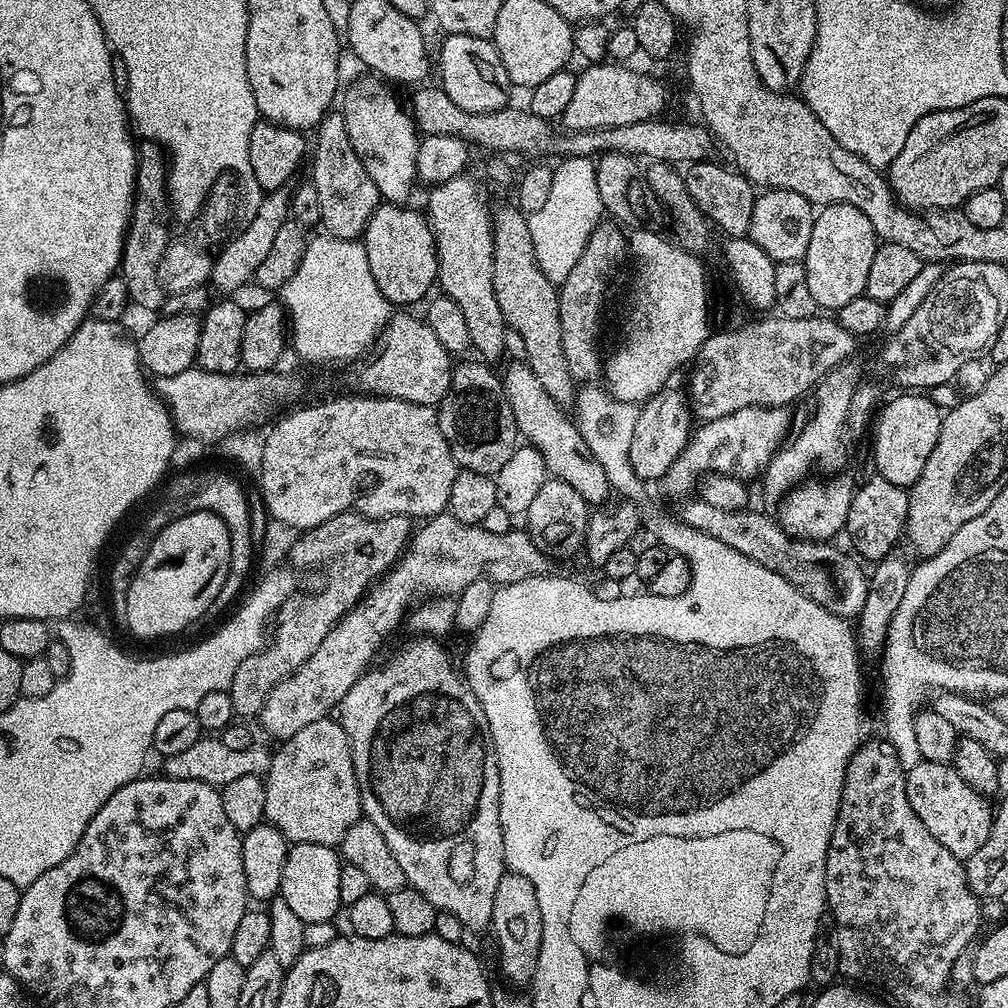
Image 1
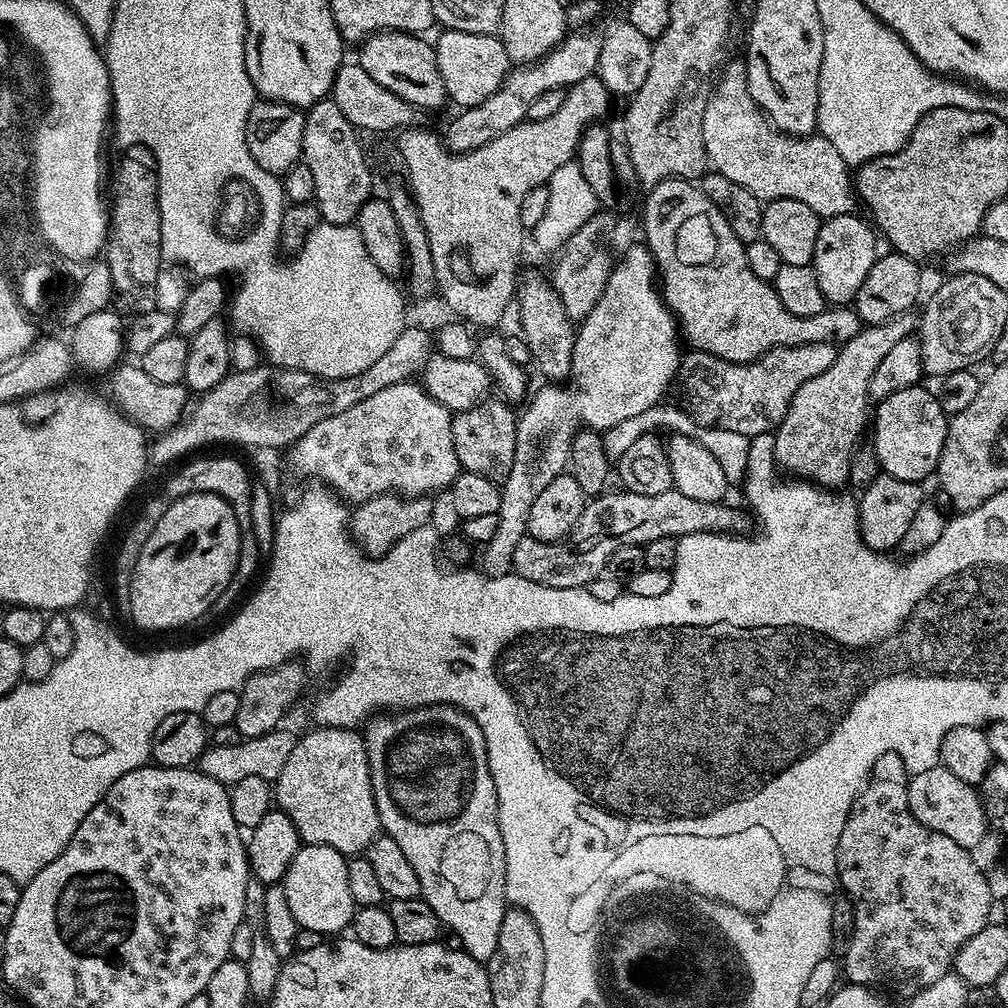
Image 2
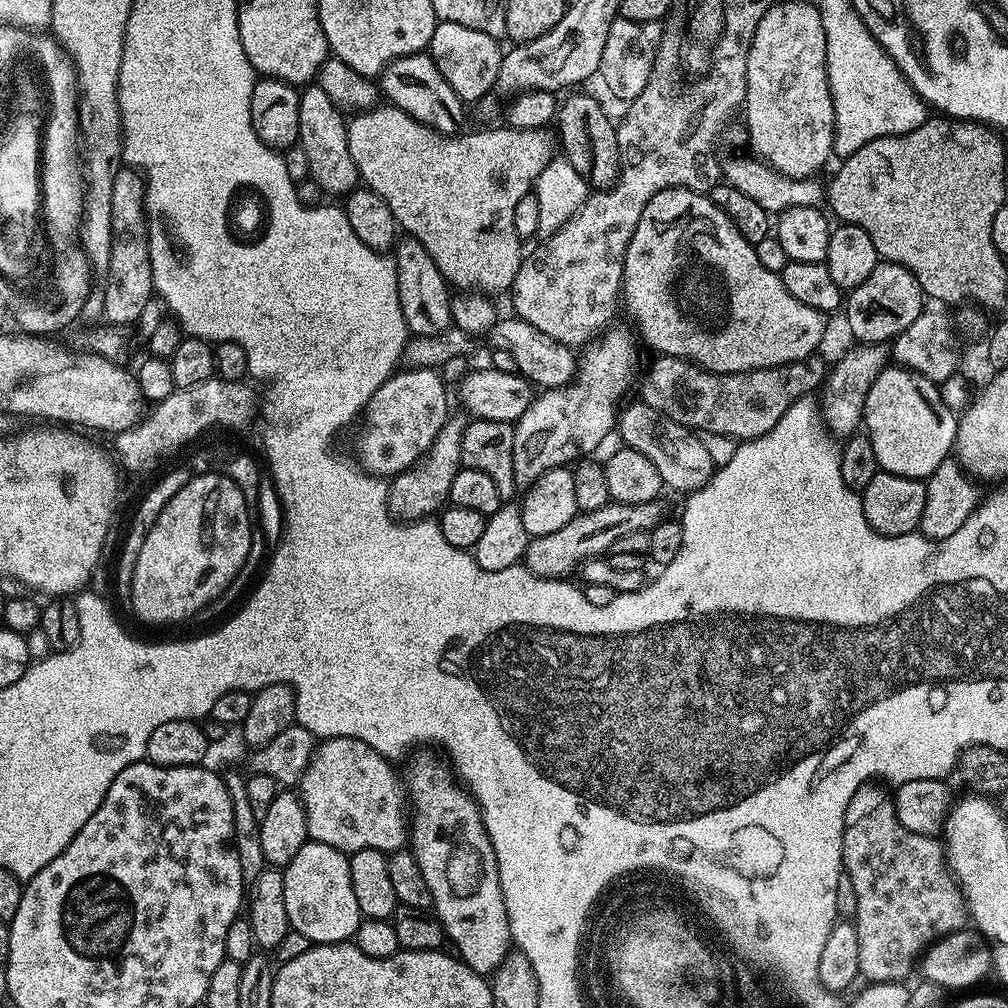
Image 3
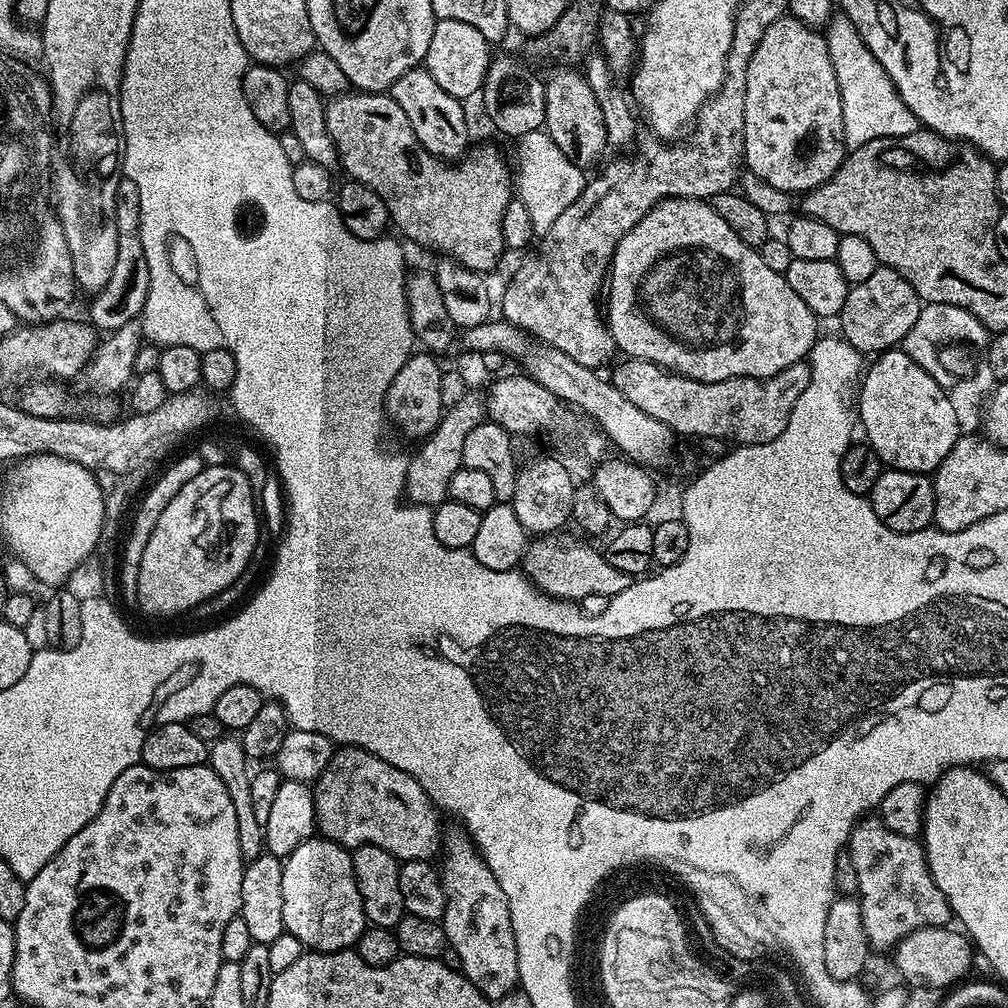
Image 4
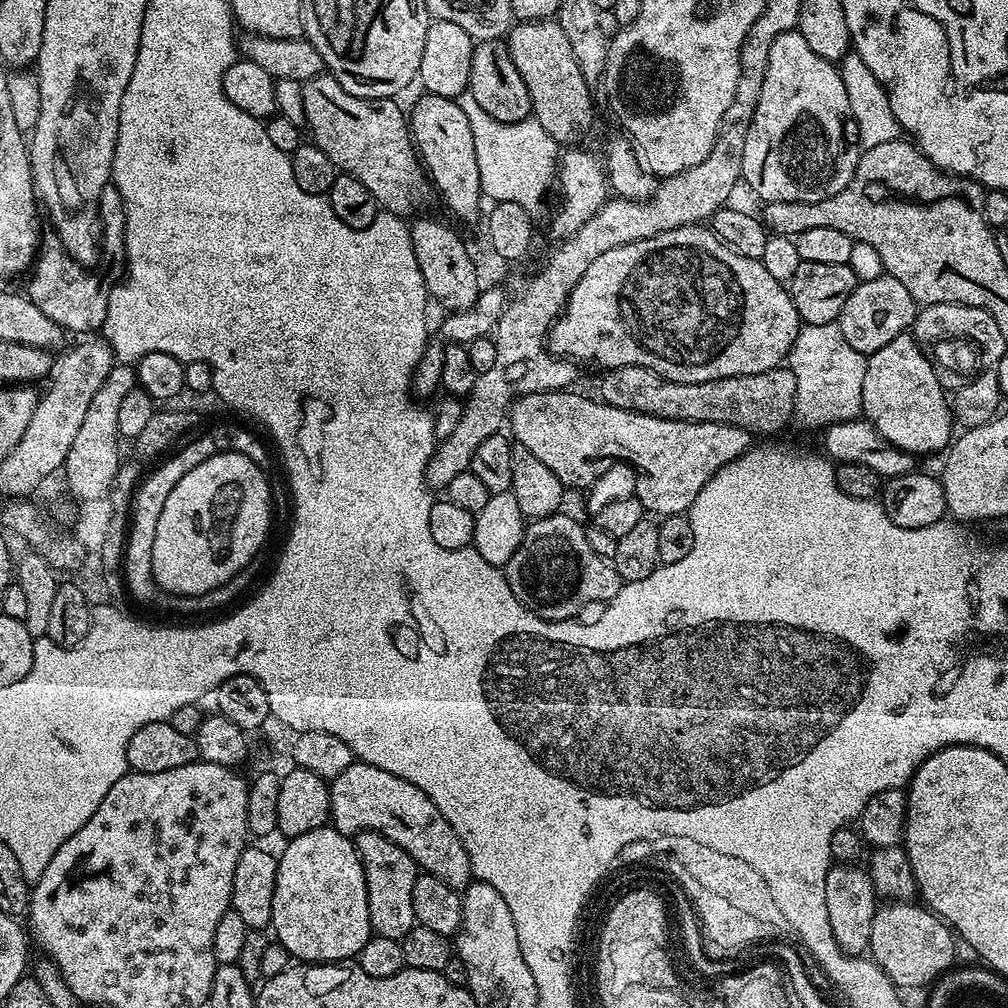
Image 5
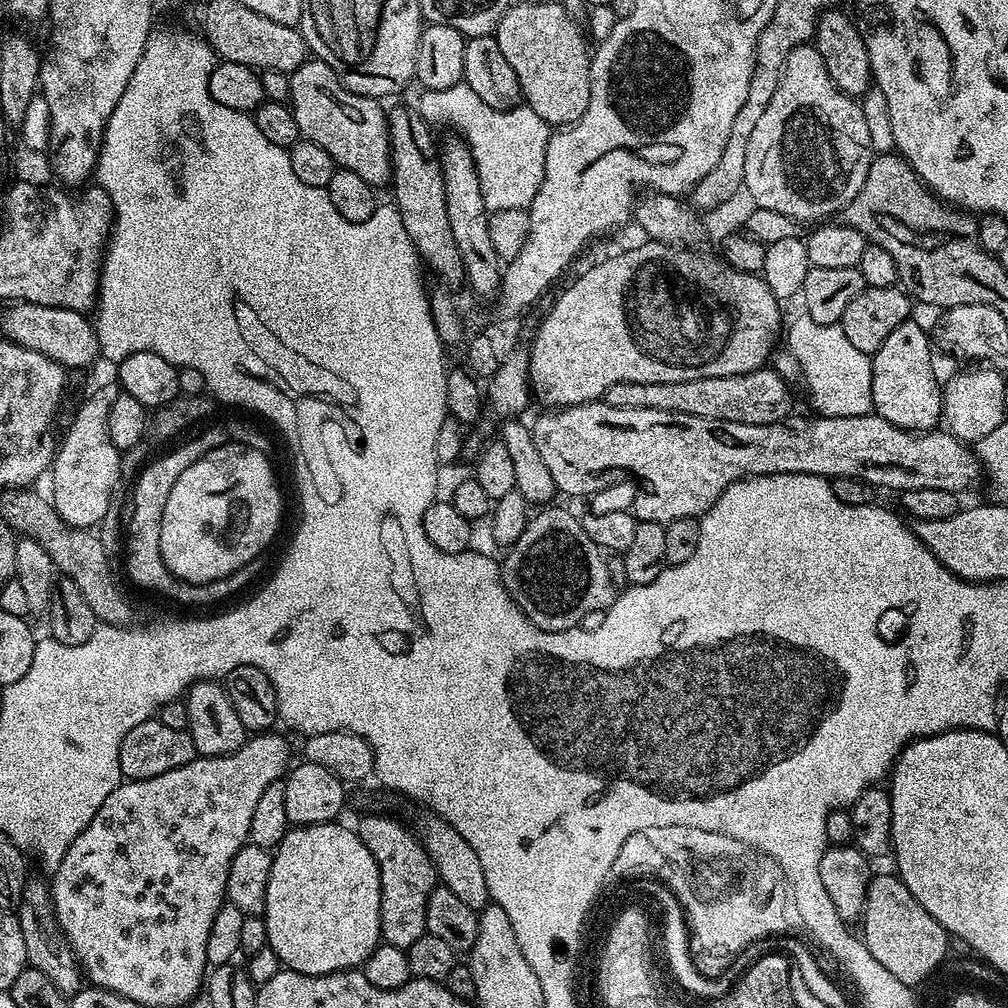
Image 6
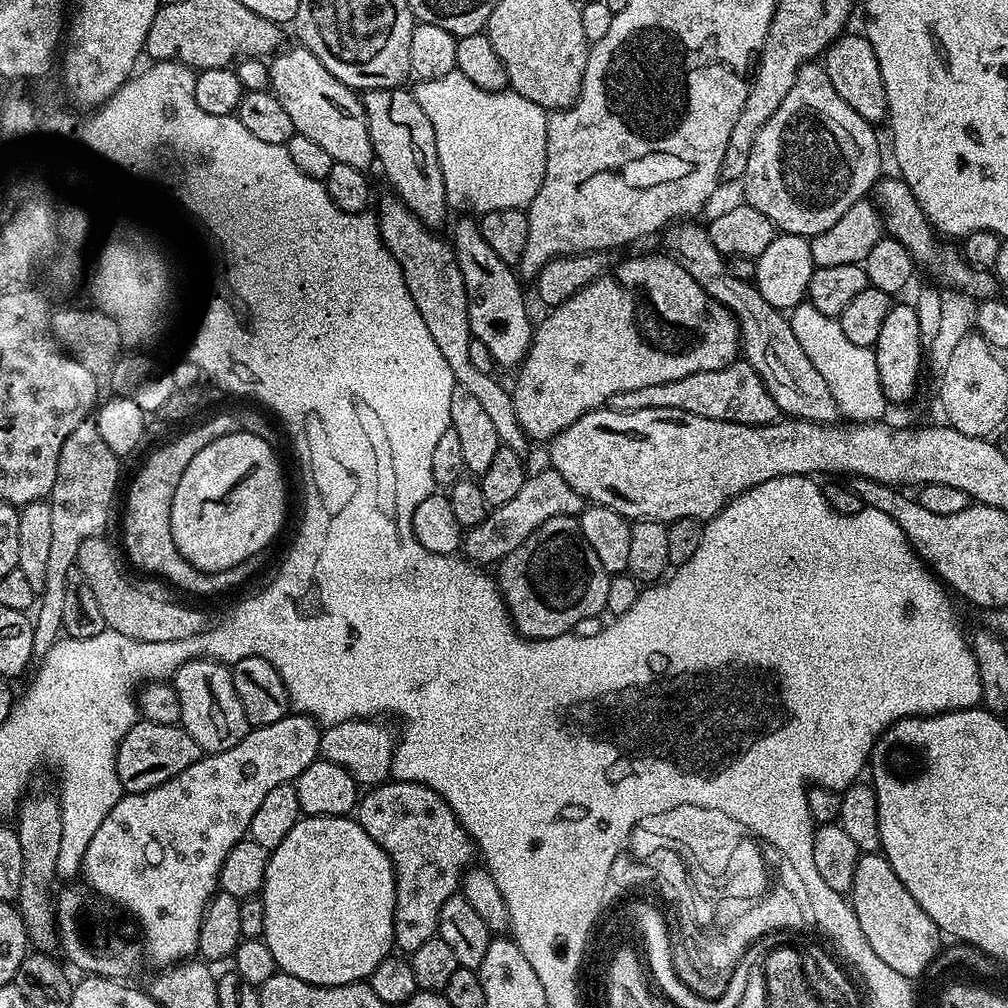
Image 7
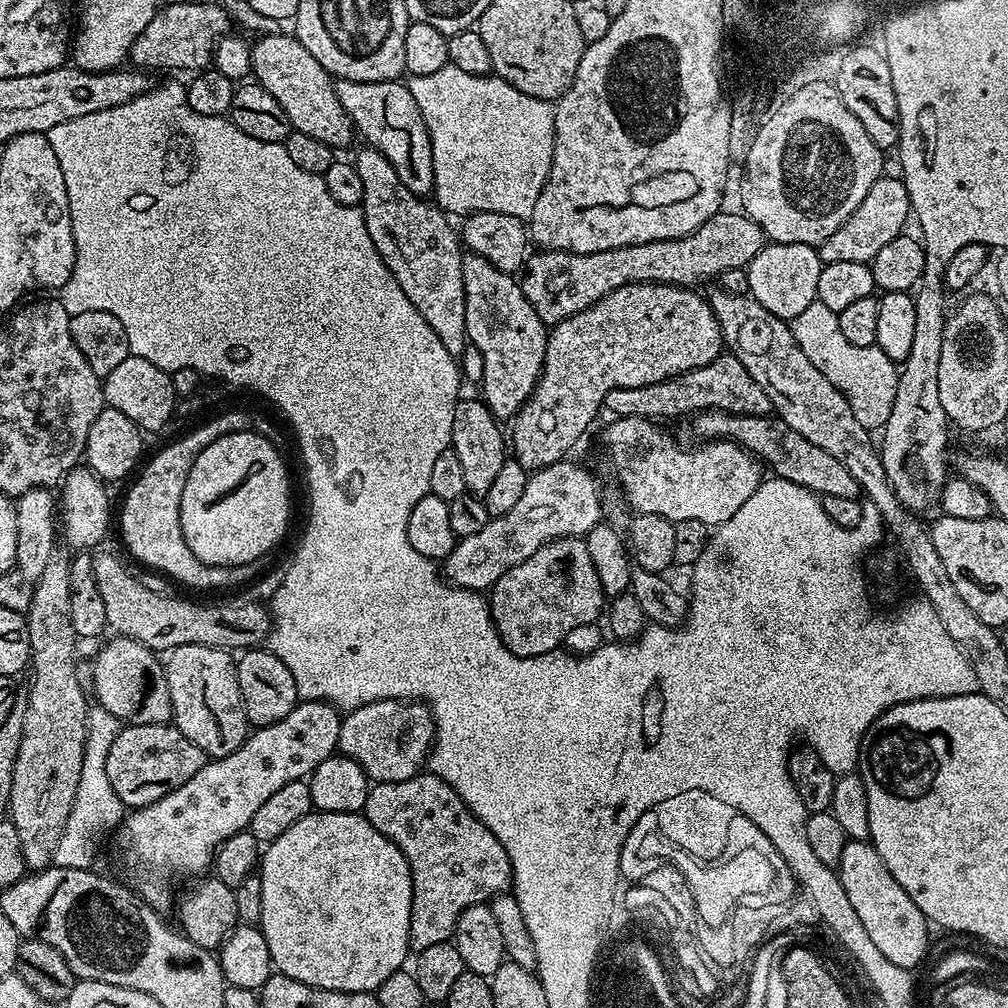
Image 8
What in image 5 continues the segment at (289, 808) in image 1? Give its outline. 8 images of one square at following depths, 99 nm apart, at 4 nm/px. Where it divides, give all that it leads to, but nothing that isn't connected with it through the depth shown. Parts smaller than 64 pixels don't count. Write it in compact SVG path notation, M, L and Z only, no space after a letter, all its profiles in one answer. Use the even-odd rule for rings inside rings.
M353 762L331 780L330 824L337 832L377 832L390 842L402 846L427 875L436 876L451 888L463 890L473 879L472 863L458 834L434 806L434 802L418 786L363 762Z

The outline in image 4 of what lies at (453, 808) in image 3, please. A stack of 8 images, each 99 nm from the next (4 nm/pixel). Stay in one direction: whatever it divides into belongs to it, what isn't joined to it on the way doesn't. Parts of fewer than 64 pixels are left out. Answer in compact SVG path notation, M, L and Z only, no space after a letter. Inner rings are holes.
M457 830L449 836L447 833L442 840L443 856L442 879L448 901L442 923L451 951L456 951L456 956L460 959L458 968L464 977L487 1000L498 1002L504 996L513 995L520 983L518 950L508 899L506 894L502 894L498 878L494 878L490 866L480 857L467 832Z

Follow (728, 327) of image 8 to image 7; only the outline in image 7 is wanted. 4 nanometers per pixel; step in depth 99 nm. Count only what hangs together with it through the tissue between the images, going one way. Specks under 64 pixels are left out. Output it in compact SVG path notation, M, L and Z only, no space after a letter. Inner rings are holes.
M731 273L705 278L704 287L711 299L725 305L735 315L739 322L743 357L763 378L781 413L816 423L835 423L840 416L837 400L825 378L818 373L810 358L806 358L791 321L779 309L770 306L751 281L738 279Z

